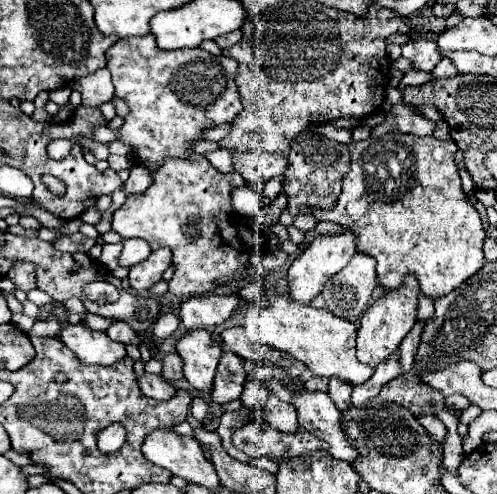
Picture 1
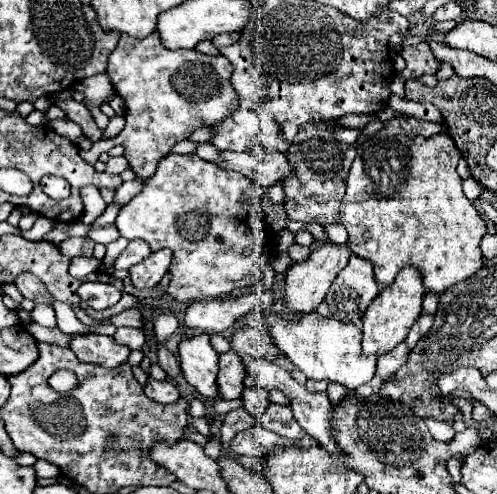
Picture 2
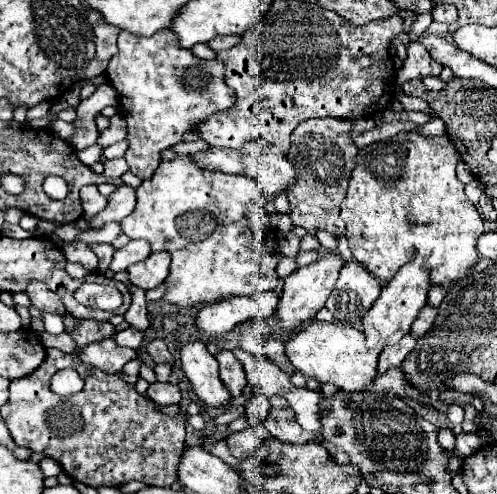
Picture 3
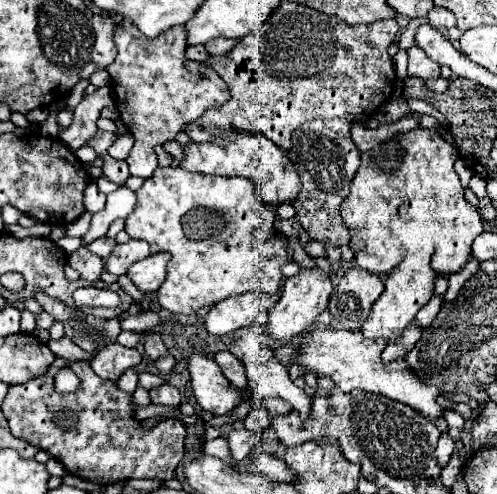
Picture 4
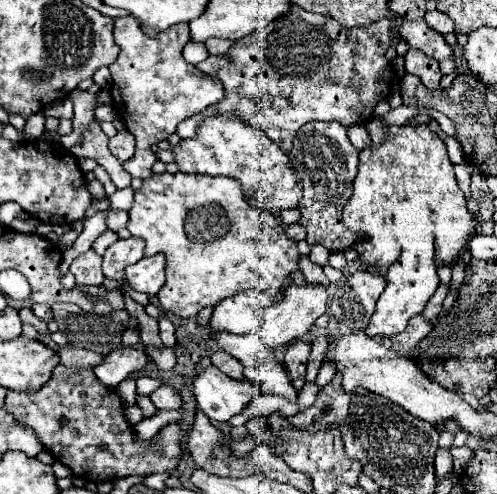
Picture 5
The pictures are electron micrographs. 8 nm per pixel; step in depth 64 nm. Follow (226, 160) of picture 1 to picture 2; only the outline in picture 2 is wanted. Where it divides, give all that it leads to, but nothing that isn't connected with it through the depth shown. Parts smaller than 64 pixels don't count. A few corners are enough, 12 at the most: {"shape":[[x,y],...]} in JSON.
{"shape":[[210,142],[196,144],[194,154],[218,162],[218,150]]}

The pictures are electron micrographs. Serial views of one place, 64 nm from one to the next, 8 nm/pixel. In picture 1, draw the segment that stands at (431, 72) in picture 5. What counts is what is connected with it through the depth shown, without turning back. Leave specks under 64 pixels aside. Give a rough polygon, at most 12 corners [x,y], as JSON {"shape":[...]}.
{"shape":[[412,38],[402,56],[412,70],[432,72],[442,60],[436,42]]}

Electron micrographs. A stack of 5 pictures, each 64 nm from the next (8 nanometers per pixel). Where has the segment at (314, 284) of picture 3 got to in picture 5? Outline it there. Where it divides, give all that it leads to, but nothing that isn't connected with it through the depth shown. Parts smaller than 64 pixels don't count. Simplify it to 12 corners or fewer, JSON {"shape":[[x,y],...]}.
{"shape":[[292,284],[266,308],[270,350],[292,344],[326,312],[328,290]]}

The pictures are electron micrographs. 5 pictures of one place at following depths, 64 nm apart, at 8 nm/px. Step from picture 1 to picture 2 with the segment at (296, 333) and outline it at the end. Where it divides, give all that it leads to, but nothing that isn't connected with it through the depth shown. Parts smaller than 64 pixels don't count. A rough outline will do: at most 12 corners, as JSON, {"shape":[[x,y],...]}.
{"shape":[[268,314],[274,344],[310,380],[374,376],[354,324]]}

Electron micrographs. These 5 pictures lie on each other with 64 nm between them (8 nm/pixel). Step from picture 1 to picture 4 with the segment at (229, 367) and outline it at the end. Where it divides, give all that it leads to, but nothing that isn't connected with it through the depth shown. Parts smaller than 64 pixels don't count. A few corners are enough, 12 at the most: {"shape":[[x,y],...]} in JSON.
{"shape":[[228,350],[216,352],[222,374],[236,386],[246,388],[248,378],[242,362]]}

